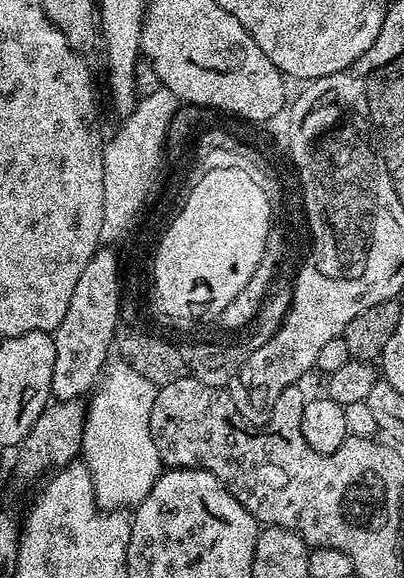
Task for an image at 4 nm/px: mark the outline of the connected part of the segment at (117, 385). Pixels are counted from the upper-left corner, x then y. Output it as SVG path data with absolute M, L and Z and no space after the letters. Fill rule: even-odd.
M120 359L106 362L104 376L93 390L94 402L86 411L86 430L82 436L81 460L90 473L94 498L103 511L130 511L152 491L164 466L152 443L150 416L156 387L136 375Z

